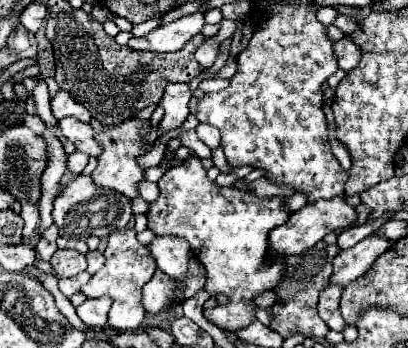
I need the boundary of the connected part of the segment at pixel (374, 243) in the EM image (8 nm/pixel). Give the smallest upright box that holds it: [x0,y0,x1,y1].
[330,234,390,288]

